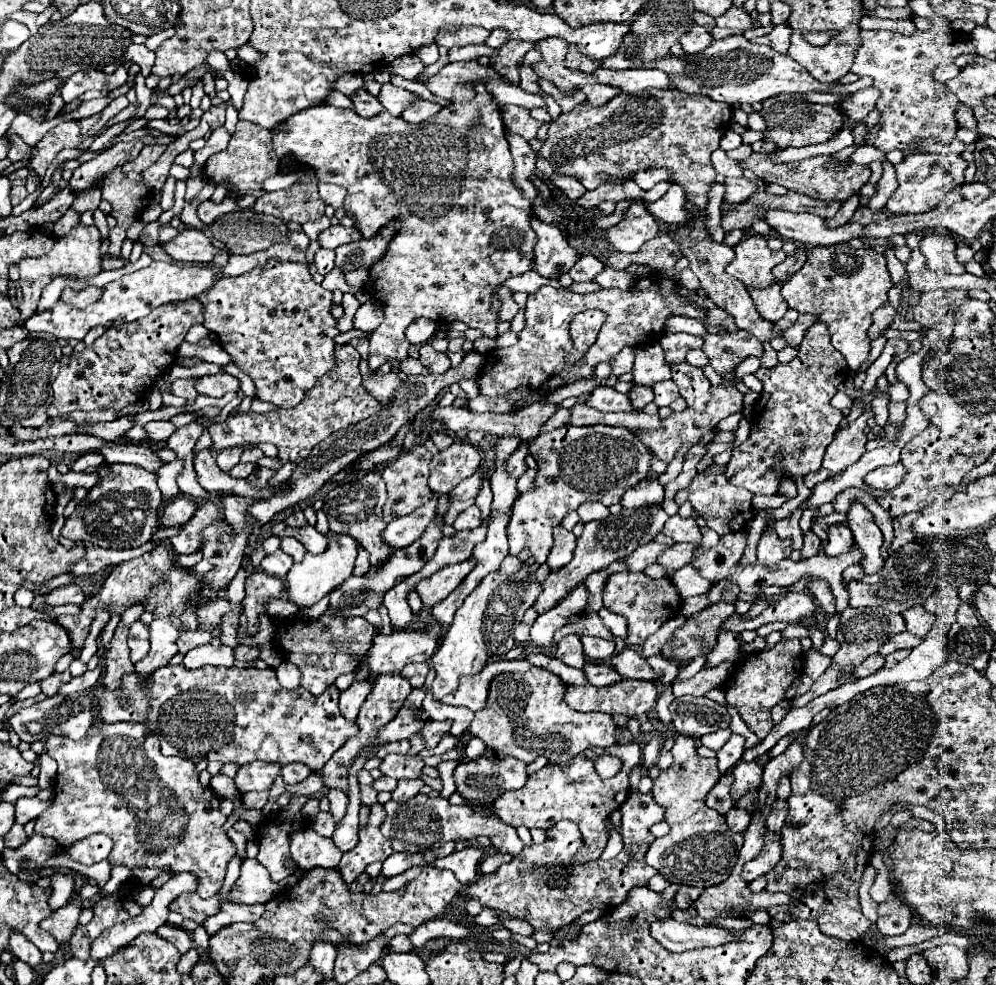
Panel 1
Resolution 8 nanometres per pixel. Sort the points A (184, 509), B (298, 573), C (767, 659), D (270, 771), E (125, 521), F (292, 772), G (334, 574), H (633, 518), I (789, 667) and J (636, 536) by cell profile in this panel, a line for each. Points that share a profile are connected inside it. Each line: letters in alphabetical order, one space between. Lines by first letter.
A
B G
C I
D
E
F
H J

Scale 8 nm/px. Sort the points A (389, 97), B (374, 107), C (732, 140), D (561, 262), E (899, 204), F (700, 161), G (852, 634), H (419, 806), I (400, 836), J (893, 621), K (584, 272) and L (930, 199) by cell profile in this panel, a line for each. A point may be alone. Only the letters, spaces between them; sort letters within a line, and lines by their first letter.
A
B
C
D
E L
F
G J
H I
K

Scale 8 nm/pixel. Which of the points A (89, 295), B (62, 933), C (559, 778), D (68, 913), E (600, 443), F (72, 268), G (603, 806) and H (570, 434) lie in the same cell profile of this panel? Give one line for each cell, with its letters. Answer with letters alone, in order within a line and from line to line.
A
B D
C G
E H
F

